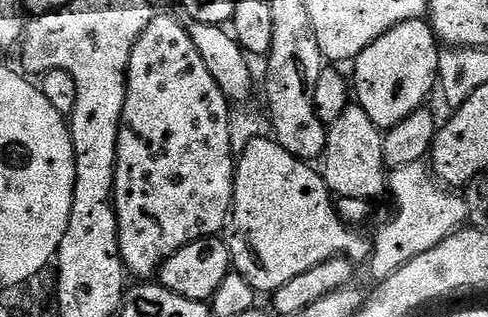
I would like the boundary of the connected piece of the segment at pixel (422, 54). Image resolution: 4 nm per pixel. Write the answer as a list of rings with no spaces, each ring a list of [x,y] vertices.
[[[414,18],[397,24],[385,36],[377,36],[365,52],[353,59],[353,98],[373,124],[383,132],[390,132],[414,110],[424,109],[427,97],[435,86],[439,74],[441,43],[431,28],[430,21]]]

